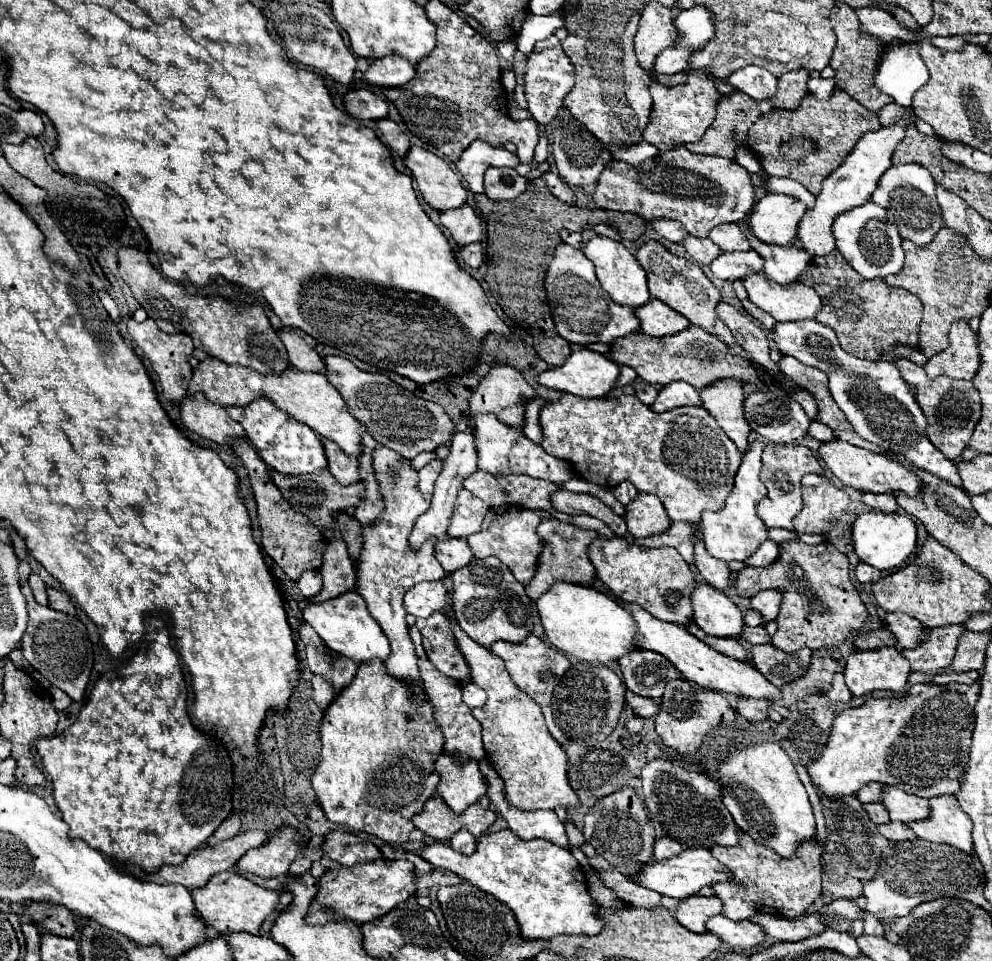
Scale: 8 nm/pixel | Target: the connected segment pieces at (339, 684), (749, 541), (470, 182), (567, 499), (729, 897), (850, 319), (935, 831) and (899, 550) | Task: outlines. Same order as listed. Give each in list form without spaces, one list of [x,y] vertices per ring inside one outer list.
[[[307,622],[301,624],[299,628],[299,636],[307,648],[307,656],[305,656],[305,662],[307,662],[307,668],[313,672],[313,674],[321,674],[323,678],[327,678],[335,692],[339,692],[341,688],[345,688],[355,672],[357,672],[357,664],[351,660],[351,658],[343,658],[343,656],[335,656],[315,634],[315,630],[309,628]]]
[[[757,438],[747,452],[743,454],[743,462],[735,474],[735,486],[731,494],[725,500],[723,510],[719,512],[709,512],[705,510],[701,514],[701,532],[705,538],[705,546],[713,558],[719,560],[747,560],[765,540],[767,540],[767,528],[761,526],[761,520],[757,520],[755,506],[761,498],[765,498],[765,484],[761,482],[761,454],[765,450],[765,440]]]
[[[473,140],[469,144],[469,148],[457,160],[455,168],[467,182],[467,188],[473,194],[481,194],[483,192],[483,174],[487,168],[491,168],[491,166],[515,168],[517,164],[519,164],[517,154],[513,154],[505,148],[493,148],[481,140]]]
[[[559,488],[557,494],[553,494],[553,508],[557,508],[559,512],[565,512],[569,516],[587,514],[587,516],[599,518],[615,532],[615,536],[627,534],[627,526],[625,526],[623,518],[613,514],[613,510],[609,510],[609,506],[605,506],[591,494],[575,494],[575,492],[567,492],[567,490]]]
[[[739,830],[737,846],[713,846],[711,854],[731,872],[727,882],[711,884],[715,896],[723,902],[721,914],[729,920],[747,920],[757,912],[797,918],[805,914],[821,894],[821,844],[817,836],[801,842],[795,850],[795,856],[781,858],[775,850],[755,842],[749,834]]]
[[[839,250],[813,258],[807,270],[801,274],[799,282],[811,286],[819,294],[823,308],[815,318],[837,332],[839,344],[845,348],[845,352],[875,362],[897,362],[895,346],[899,342],[909,344],[913,350],[919,348],[917,330],[923,314],[919,298],[903,288],[885,284],[881,278],[863,278],[845,262],[845,258],[841,258]]]
[[[935,796],[929,800],[931,814],[919,822],[909,822],[907,826],[923,840],[941,842],[949,846],[957,846],[963,852],[973,852],[969,816],[961,810],[957,798],[951,796]]]
[[[867,512],[859,514],[851,524],[851,538],[853,550],[861,562],[875,566],[877,570],[891,570],[901,566],[907,556],[915,550],[917,544],[917,528],[913,520],[903,514],[883,514],[883,512]]]

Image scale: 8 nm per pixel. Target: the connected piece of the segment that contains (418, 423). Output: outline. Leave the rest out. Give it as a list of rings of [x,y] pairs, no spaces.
[[[325,356],[323,362],[327,368],[327,380],[339,390],[353,418],[357,418],[379,444],[399,452],[407,460],[413,460],[417,454],[433,452],[449,442],[455,424],[439,404],[417,398],[381,372],[363,372],[347,358]]]

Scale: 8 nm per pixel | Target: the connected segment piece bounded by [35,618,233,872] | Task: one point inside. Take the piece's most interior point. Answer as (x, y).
(133, 777)

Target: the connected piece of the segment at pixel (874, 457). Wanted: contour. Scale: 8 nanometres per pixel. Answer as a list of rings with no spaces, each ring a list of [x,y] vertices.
[[[837,438],[821,444],[819,456],[835,478],[839,478],[845,486],[857,488],[861,492],[895,492],[895,490],[901,490],[901,492],[913,496],[921,488],[921,480],[913,472],[903,468],[895,458],[869,452],[865,448],[857,448],[853,444],[837,440]]]

